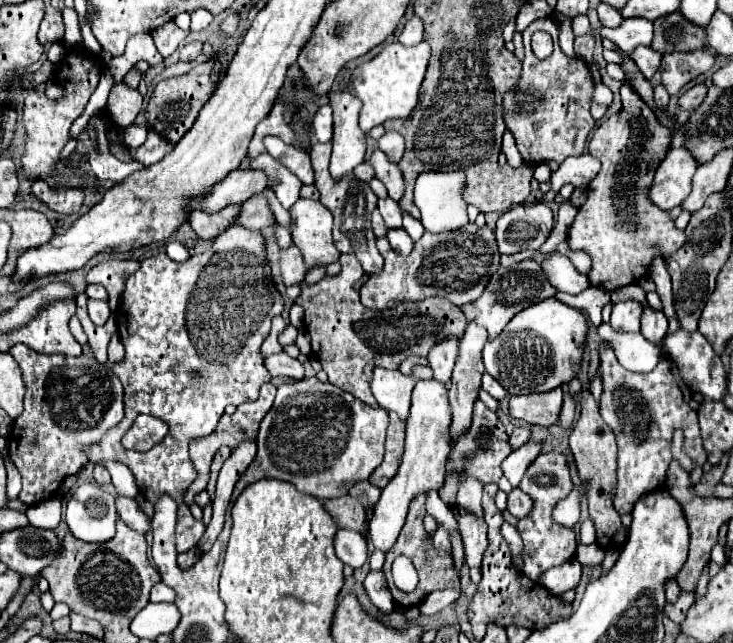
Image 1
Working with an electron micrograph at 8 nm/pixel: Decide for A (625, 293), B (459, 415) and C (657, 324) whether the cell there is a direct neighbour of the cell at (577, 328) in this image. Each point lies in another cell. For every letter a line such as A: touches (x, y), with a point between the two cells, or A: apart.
A: apart
B: touches (481, 357)
C: apart

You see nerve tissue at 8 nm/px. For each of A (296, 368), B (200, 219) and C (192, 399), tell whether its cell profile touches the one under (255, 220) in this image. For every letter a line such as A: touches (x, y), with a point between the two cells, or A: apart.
A: apart
B: touches (236, 215)
C: touches (246, 228)

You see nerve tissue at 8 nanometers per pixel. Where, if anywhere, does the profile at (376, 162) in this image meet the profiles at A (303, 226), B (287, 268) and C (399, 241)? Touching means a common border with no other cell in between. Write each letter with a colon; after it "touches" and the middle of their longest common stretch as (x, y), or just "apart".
A: apart
B: apart
C: apart

